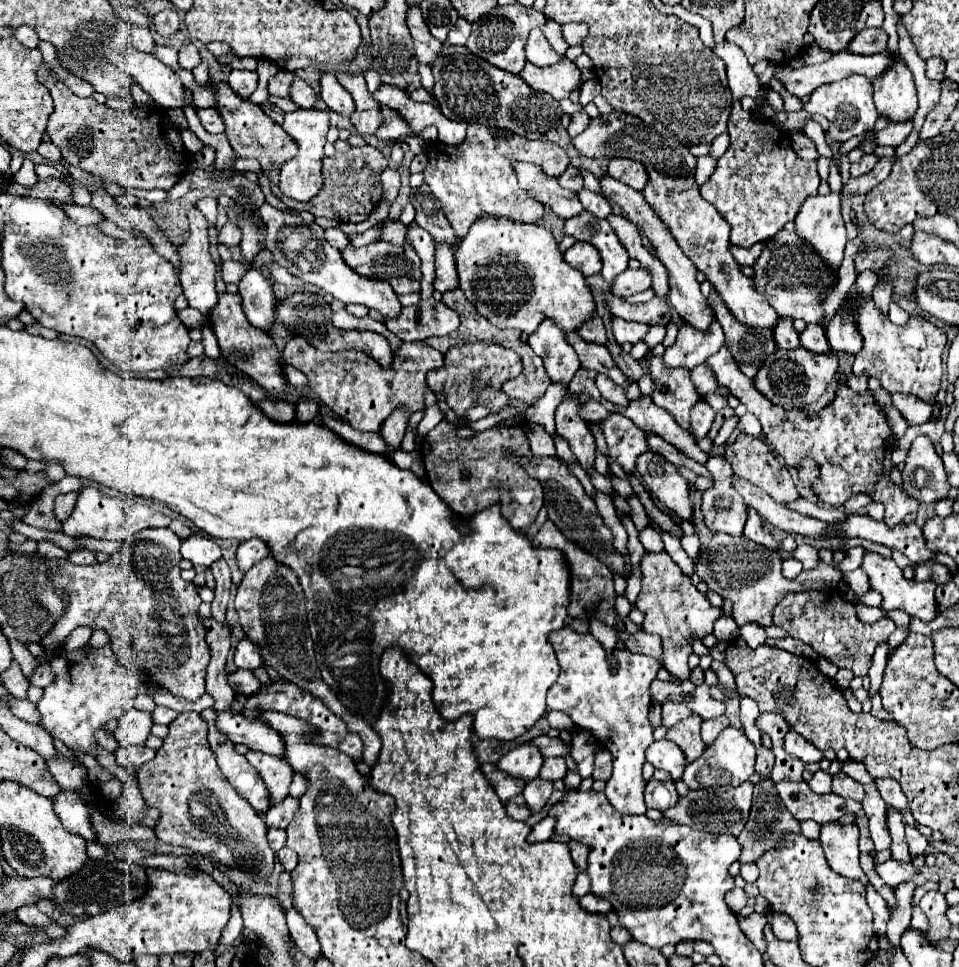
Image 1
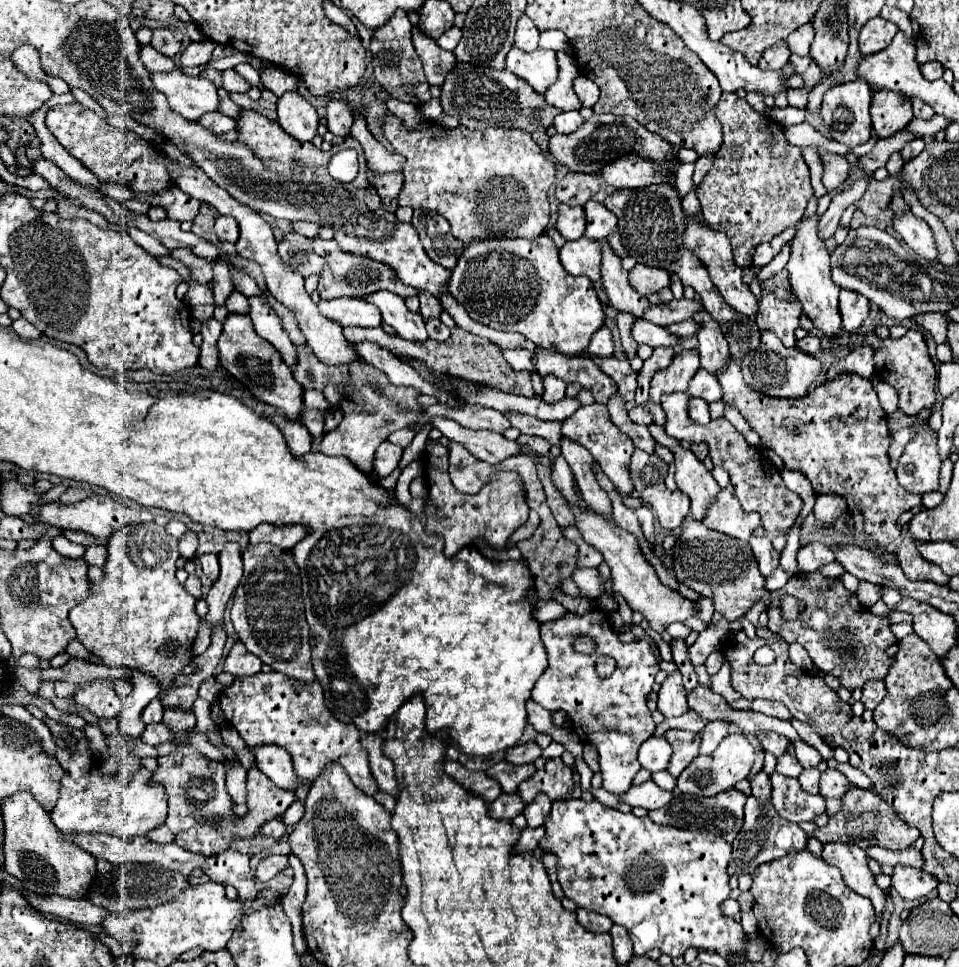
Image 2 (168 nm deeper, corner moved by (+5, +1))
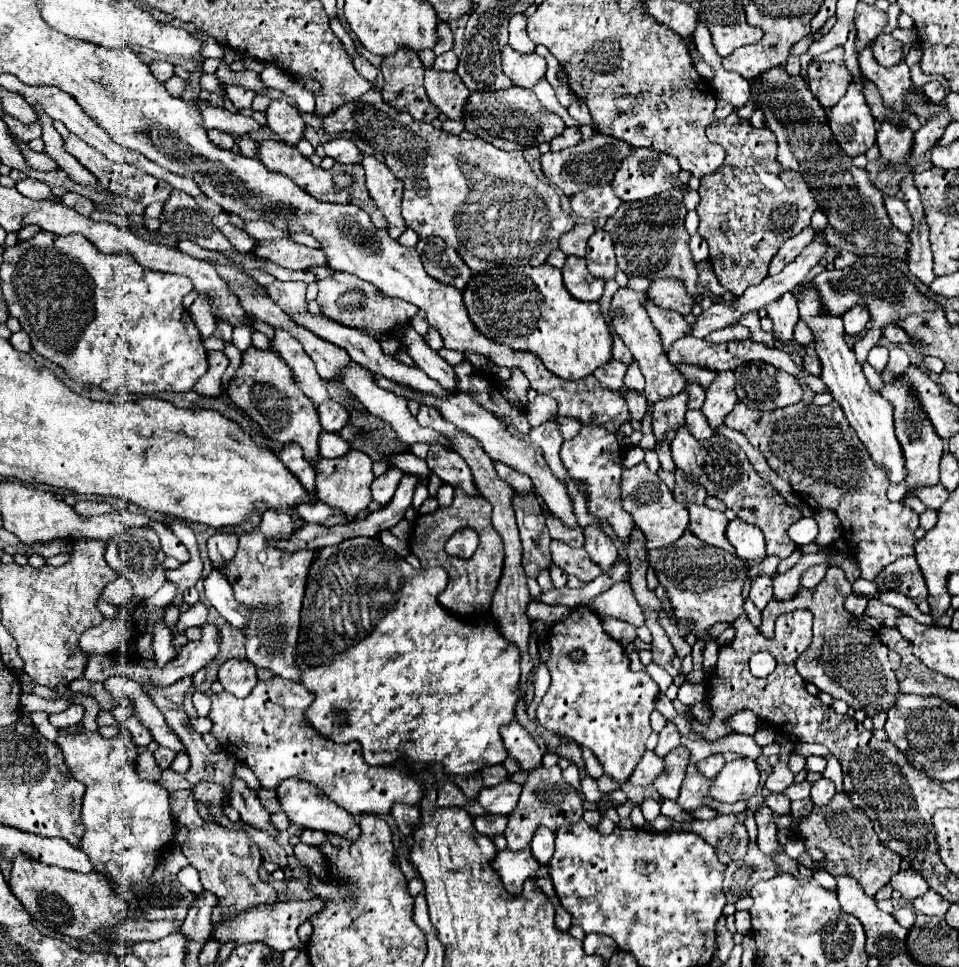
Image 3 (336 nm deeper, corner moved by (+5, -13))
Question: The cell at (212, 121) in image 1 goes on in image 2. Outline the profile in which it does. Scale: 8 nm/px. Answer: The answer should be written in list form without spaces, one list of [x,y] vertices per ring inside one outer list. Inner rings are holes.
[[[212,112],[212,114],[204,116],[204,118],[200,118],[198,122],[200,122],[206,130],[210,130],[210,132],[214,132],[214,134],[224,134],[224,132],[236,128],[236,120],[224,116],[222,112]]]

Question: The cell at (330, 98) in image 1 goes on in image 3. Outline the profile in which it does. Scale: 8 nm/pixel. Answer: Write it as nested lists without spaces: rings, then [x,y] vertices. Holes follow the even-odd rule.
[[[332,138],[324,144],[324,150],[326,150],[326,156],[330,156],[342,164],[354,164],[354,162],[362,160],[360,150],[348,138]]]

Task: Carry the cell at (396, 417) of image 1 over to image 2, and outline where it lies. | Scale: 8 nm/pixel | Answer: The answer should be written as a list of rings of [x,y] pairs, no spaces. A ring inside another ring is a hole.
[[[380,444],[380,448],[376,450],[376,458],[374,458],[374,472],[384,478],[388,474],[392,474],[398,466],[402,458],[402,448],[400,446],[394,446],[394,444]]]

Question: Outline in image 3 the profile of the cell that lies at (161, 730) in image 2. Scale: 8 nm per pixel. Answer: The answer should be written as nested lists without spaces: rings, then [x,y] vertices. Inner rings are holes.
[[[158,748],[158,750],[154,752],[154,758],[156,758],[156,762],[158,762],[160,768],[168,768],[170,762],[176,758],[176,752],[172,752],[172,750],[164,750],[164,748]]]

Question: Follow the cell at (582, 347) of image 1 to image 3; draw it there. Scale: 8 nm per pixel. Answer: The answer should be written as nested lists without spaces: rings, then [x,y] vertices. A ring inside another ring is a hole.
[[[622,390],[620,392],[624,396],[624,400],[628,402],[628,408],[630,408],[630,416],[634,420],[642,420],[644,414],[646,414],[646,398],[644,394],[636,394],[636,392],[628,392],[628,390]]]

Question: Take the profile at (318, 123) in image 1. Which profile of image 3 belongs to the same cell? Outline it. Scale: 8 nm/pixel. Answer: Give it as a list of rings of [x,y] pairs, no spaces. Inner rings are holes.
[[[272,100],[266,110],[268,126],[274,134],[280,136],[282,142],[288,146],[296,146],[304,138],[306,122],[300,114],[300,110],[286,100]]]

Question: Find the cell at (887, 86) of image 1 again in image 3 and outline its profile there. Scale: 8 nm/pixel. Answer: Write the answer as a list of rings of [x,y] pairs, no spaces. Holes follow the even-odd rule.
[[[880,122],[878,140],[880,156],[892,164],[904,164],[912,150],[912,130],[892,122]]]

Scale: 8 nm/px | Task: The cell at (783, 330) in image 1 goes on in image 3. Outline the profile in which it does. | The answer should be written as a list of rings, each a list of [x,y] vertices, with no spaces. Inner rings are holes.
[[[792,292],[780,296],[776,302],[770,302],[766,306],[768,318],[774,324],[774,340],[778,344],[792,344],[794,342],[794,326],[798,322],[798,306],[796,306],[796,298]]]

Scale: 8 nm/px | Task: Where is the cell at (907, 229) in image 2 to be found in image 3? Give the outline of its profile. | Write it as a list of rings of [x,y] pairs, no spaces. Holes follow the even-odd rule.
[[[886,198],[884,206],[888,210],[892,226],[896,226],[896,230],[900,230],[902,234],[910,234],[914,222],[912,222],[912,216],[910,216],[906,204],[902,200],[898,200],[898,198]]]

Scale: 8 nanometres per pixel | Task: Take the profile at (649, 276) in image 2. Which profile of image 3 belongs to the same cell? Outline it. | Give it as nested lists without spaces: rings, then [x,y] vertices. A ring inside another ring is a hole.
[[[664,278],[664,280],[652,282],[646,294],[648,294],[648,298],[652,298],[652,302],[656,302],[656,306],[664,306],[664,308],[676,310],[680,314],[688,314],[694,304],[694,300],[692,300],[692,296],[688,296],[684,284],[674,278]]]

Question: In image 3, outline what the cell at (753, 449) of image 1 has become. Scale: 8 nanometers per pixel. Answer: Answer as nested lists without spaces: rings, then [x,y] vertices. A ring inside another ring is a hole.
[[[680,426],[680,430],[676,430],[676,436],[672,440],[672,460],[680,470],[684,470],[686,478],[700,482],[710,496],[718,496],[726,504],[726,508],[732,508],[736,512],[738,518],[758,526],[766,536],[768,554],[774,554],[784,560],[794,552],[796,544],[788,538],[786,530],[796,520],[800,520],[802,514],[794,506],[790,506],[770,482],[766,482],[756,474],[756,470],[752,468],[740,446],[736,446],[734,442],[726,440],[720,434],[714,434],[712,440],[700,442],[692,438],[686,426]]]

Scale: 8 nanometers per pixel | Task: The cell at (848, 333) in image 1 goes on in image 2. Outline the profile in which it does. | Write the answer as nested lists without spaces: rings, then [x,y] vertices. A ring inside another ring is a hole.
[[[840,290],[840,314],[842,314],[842,324],[844,330],[854,332],[856,328],[862,326],[862,322],[868,318],[868,300],[856,292]]]

